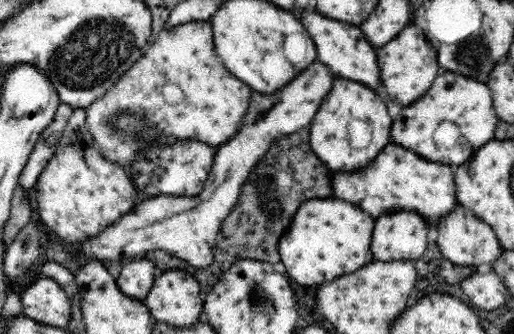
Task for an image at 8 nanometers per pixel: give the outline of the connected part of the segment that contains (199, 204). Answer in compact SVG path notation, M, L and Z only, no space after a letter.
M316 60L304 70L304 74L284 86L284 90L278 90L276 94L252 92L242 130L236 138L232 136L216 148L214 164L200 194L191 197L156 195L142 201L112 226L104 228L98 236L78 243L78 256L87 262L94 260L104 264L108 260L128 262L148 251L165 250L190 266L208 268L214 262L212 250L215 248L216 234L236 204L241 186L247 181L252 167L257 165L276 139L310 126L322 100L332 90L335 78L328 65Z

